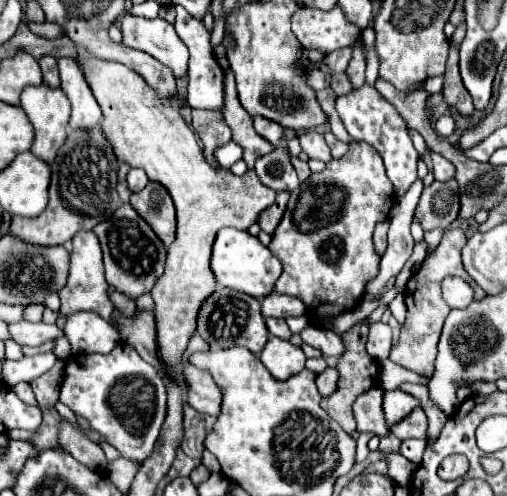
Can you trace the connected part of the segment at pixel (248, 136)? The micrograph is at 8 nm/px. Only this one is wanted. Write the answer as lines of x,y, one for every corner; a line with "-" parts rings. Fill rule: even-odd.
225,73
225,105
223,105
223,117
227,125
233,131
233,141
243,149
243,161
247,163
247,169
253,169
255,159
261,155
267,155
273,147
269,141
259,137
253,129
253,121
247,115
247,111
241,107
237,99
237,89
235,89
235,79
233,73

